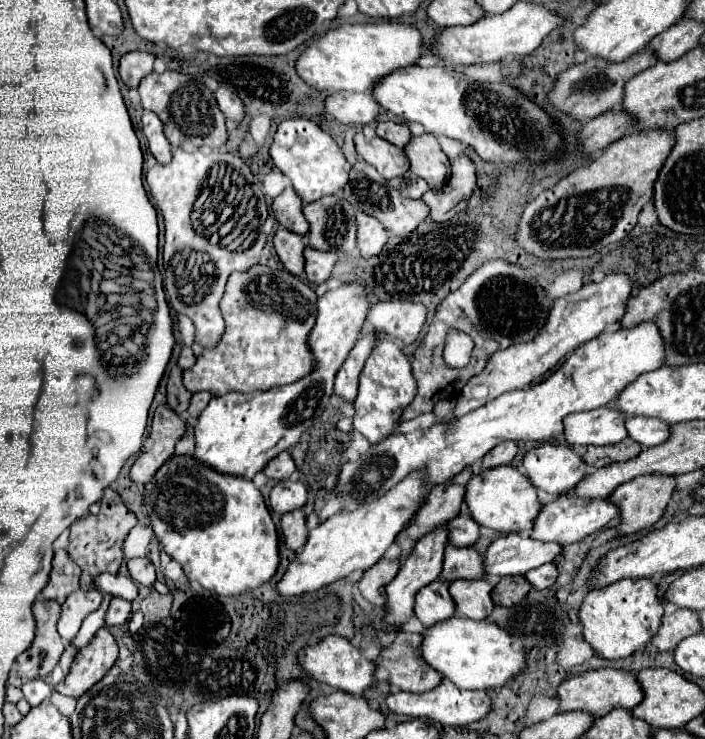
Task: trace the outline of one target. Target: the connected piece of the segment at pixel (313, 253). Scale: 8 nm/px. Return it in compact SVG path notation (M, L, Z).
M311 246L305 248L305 276L309 282L321 284L331 276L331 268L337 262L335 252L319 252Z

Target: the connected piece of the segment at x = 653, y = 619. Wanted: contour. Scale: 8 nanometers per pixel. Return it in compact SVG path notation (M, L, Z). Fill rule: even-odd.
M619 580L605 590L593 590L579 608L583 640L599 658L619 660L643 648L659 628L663 604L657 598L657 586L651 580Z

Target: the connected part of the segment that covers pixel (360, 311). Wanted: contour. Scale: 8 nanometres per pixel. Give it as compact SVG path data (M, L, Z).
M345 284L345 286L329 290L325 296L321 296L317 300L317 322L309 334L309 350L315 358L313 370L293 384L275 386L265 392L251 392L251 394L227 392L225 396L211 398L207 408L199 414L199 420L195 426L195 440L197 440L195 458L199 458L199 462L203 462L205 466L211 466L219 472L235 474L235 476L243 476L243 478L251 480L257 472L263 470L263 466L273 456L295 446L299 442L301 434L313 426L313 422L321 416L321 412L329 404L329 398L333 394L333 378L335 378L339 366L343 364L343 358L347 358L351 346L355 344L355 340L361 332L361 326L363 326L365 314L367 314L367 306L369 306L367 292L359 284Z

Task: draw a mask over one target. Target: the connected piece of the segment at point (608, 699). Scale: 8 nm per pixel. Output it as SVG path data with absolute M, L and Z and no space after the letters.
M599 668L599 670L589 670L581 676L575 676L571 680L565 680L559 690L557 690L557 698L559 698L559 712L569 712L569 710L581 710L587 712L595 718L607 714L609 710L614 708L625 708L631 710L635 708L643 698L641 698L641 688L635 680L633 674L625 672L625 670L611 670L611 668Z

